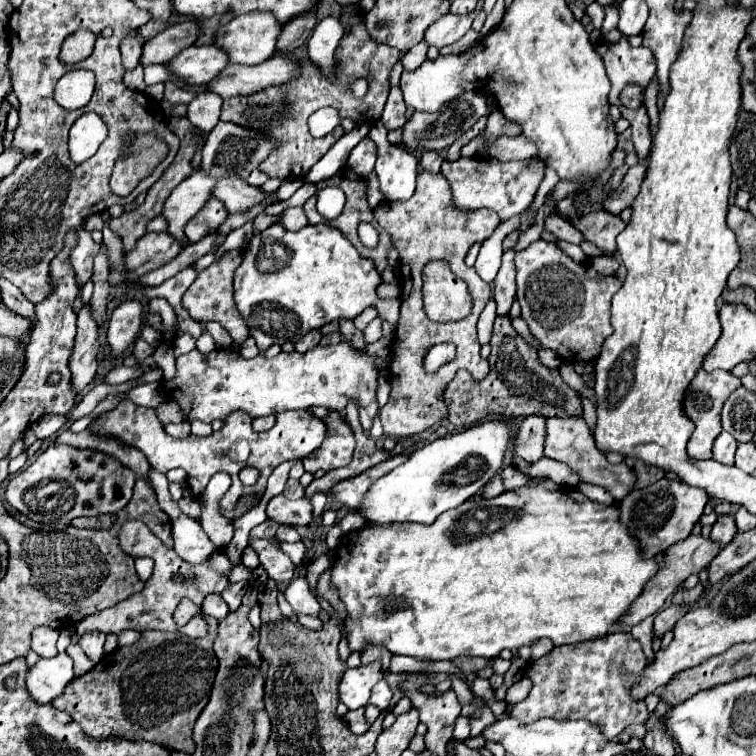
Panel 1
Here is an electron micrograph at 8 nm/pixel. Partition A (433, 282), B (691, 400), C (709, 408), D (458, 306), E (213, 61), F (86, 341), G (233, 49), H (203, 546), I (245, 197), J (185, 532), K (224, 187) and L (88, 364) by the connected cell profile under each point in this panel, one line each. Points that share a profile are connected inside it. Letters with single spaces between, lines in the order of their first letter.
A D
B C
E
F L
G
H J
I K

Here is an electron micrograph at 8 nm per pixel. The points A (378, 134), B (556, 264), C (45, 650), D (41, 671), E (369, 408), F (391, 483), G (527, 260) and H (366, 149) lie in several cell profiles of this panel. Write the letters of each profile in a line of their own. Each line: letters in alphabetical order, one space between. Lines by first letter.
A
B G
C
D
E
F
H

